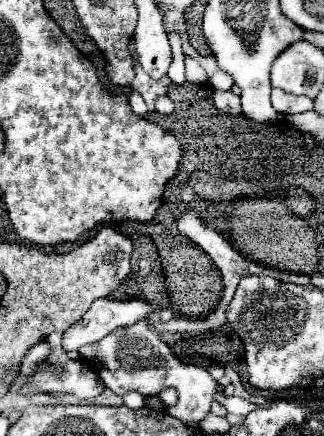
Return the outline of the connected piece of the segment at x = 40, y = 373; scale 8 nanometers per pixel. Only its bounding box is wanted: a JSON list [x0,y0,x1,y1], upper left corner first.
[21,331,105,400]

